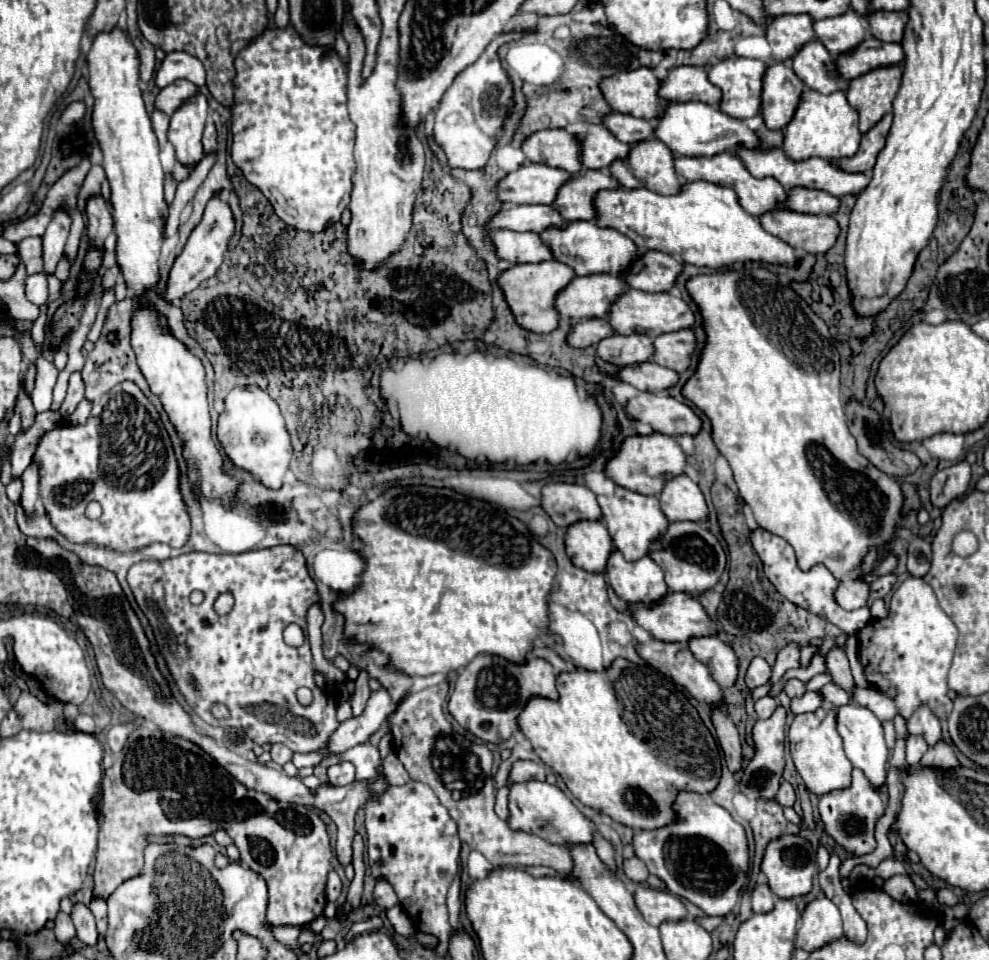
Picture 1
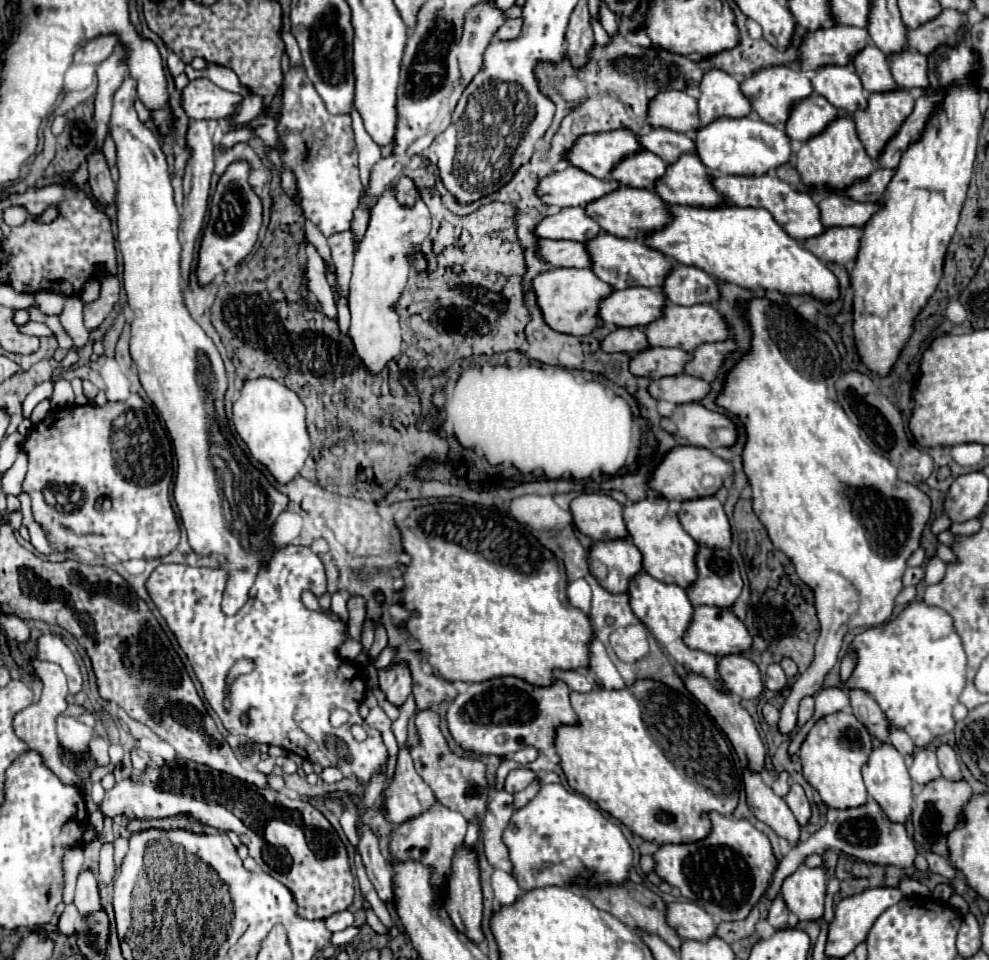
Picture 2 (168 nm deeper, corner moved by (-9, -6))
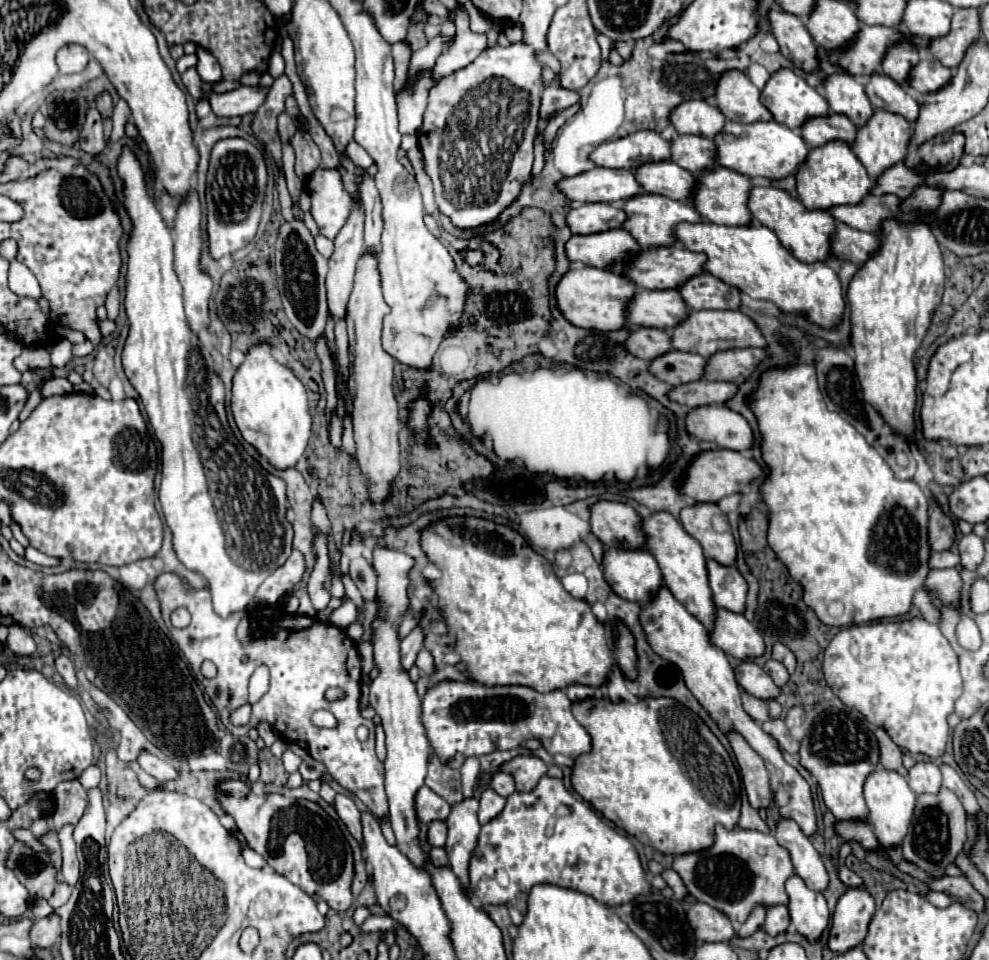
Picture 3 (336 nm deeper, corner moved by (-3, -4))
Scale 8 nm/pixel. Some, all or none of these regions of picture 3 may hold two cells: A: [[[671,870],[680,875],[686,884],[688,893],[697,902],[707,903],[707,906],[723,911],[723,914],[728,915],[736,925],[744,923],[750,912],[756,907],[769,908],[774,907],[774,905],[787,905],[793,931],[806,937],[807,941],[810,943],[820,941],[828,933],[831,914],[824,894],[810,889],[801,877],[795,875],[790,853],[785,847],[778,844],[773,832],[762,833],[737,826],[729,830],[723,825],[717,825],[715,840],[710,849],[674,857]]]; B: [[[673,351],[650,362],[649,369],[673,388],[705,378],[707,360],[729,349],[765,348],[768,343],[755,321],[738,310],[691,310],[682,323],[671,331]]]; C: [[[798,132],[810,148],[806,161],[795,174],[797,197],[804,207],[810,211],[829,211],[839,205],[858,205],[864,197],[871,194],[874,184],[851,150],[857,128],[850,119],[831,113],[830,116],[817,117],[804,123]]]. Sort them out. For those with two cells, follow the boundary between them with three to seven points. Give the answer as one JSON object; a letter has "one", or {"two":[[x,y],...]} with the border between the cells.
{"A":{"two":[[794,874],[784,884],[788,898],[787,904]]},"B":{"two":[[673,350],[699,353],[707,359]]},"C":{"two":[[850,146],[841,140],[830,140],[810,150]]}}

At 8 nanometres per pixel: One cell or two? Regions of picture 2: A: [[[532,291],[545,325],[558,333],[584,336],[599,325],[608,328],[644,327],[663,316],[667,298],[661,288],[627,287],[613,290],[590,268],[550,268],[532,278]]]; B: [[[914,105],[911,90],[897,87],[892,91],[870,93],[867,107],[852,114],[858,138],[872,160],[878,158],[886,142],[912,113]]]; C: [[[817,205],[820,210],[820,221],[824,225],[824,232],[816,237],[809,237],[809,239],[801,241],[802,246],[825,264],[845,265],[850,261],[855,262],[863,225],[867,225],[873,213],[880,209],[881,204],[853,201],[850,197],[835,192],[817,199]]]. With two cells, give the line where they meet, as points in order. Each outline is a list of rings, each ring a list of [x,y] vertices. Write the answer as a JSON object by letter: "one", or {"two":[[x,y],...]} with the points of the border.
{"A":{"two":[[613,290],[598,304],[598,319],[601,324]]},"B":"one","C":{"two":[[824,228],[836,225],[853,225],[861,228]]}}

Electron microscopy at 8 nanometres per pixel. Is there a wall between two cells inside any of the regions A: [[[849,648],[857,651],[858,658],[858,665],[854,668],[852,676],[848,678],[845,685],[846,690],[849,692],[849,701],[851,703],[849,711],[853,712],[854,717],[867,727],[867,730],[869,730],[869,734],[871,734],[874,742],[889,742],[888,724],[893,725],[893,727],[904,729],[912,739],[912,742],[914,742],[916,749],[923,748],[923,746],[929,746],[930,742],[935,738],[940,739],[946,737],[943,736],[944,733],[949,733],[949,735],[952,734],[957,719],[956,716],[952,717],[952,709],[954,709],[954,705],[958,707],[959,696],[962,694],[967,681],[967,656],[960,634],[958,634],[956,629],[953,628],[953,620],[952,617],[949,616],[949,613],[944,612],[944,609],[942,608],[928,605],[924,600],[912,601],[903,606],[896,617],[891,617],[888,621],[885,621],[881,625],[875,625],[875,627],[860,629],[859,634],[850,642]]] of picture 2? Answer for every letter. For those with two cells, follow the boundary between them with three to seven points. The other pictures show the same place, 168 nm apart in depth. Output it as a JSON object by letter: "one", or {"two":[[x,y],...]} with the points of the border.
{"A":{"two":[[848,691],[853,687],[863,688],[874,699],[889,723]]}}

